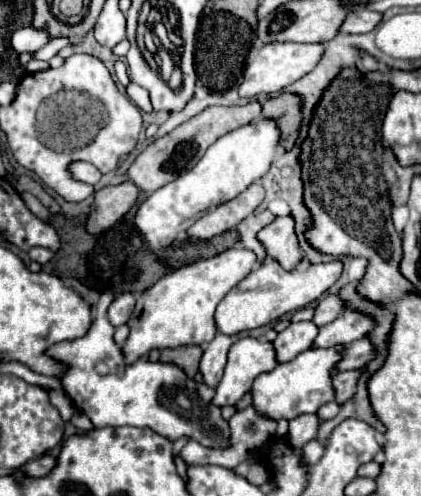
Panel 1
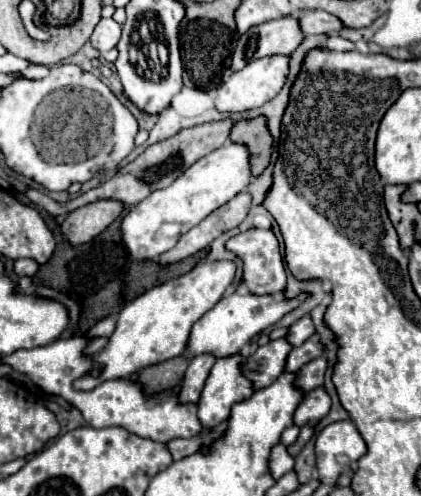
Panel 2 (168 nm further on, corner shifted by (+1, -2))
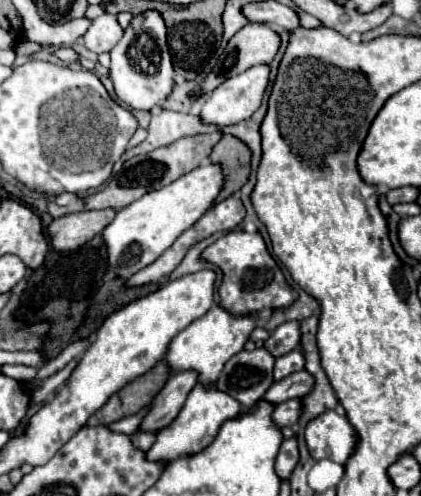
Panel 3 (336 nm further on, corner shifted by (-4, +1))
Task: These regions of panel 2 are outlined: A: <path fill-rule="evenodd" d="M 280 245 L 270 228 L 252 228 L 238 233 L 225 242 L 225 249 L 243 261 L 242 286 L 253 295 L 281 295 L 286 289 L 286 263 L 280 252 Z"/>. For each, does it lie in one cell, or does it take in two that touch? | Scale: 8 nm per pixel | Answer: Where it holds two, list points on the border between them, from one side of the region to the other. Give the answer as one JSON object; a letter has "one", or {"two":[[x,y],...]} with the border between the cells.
{"A":"one"}

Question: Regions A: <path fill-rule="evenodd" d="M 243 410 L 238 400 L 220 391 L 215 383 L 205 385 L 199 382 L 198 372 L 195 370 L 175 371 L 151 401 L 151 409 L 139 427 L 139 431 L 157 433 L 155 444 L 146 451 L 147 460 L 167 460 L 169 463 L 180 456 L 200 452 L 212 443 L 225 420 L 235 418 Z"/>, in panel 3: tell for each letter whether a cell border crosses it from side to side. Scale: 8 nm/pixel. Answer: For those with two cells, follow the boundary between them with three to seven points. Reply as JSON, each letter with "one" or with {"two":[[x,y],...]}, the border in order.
{"A":{"two":[[199,382],[187,394],[175,418],[156,432]]}}

